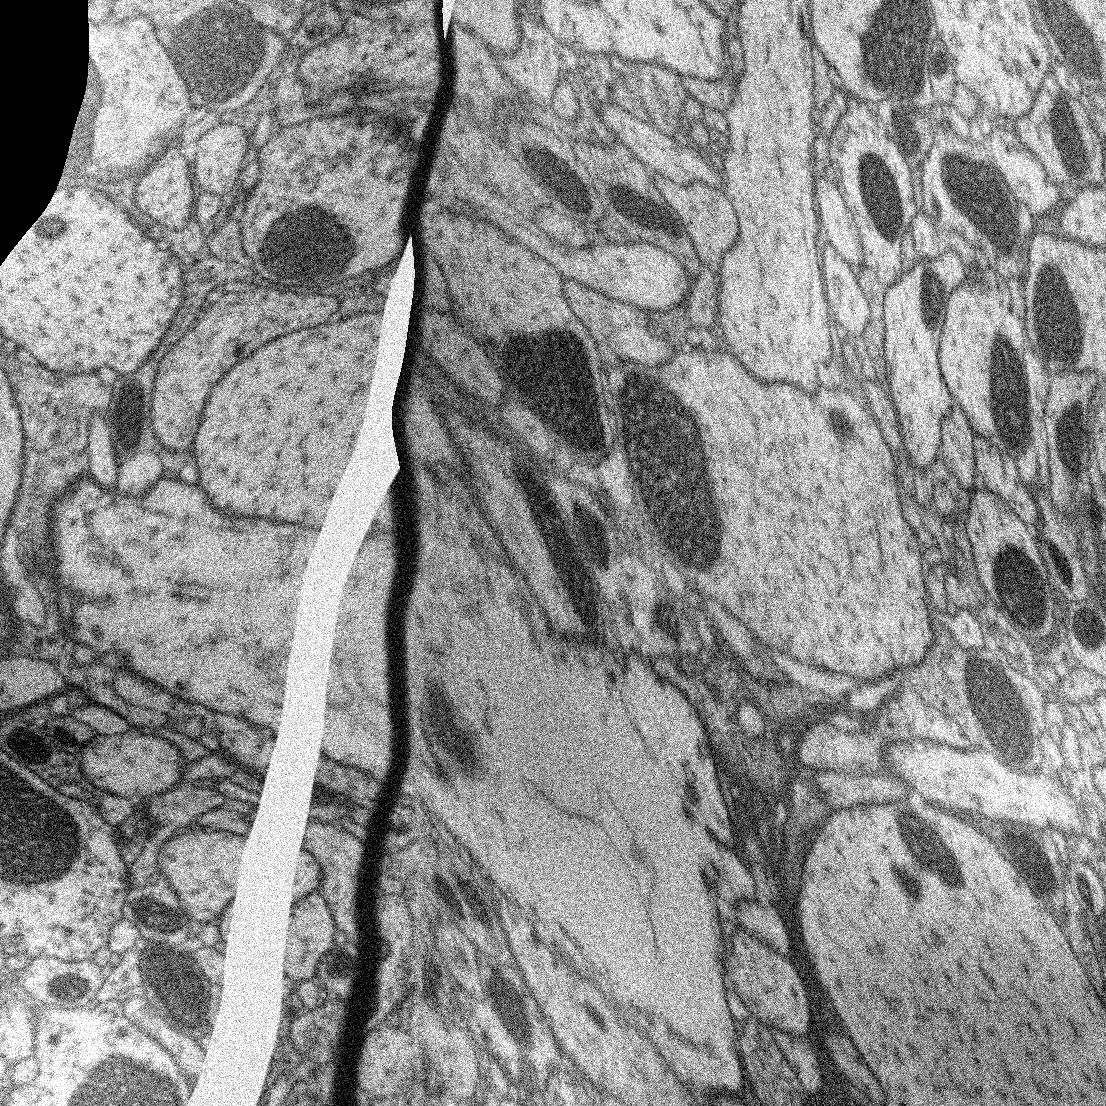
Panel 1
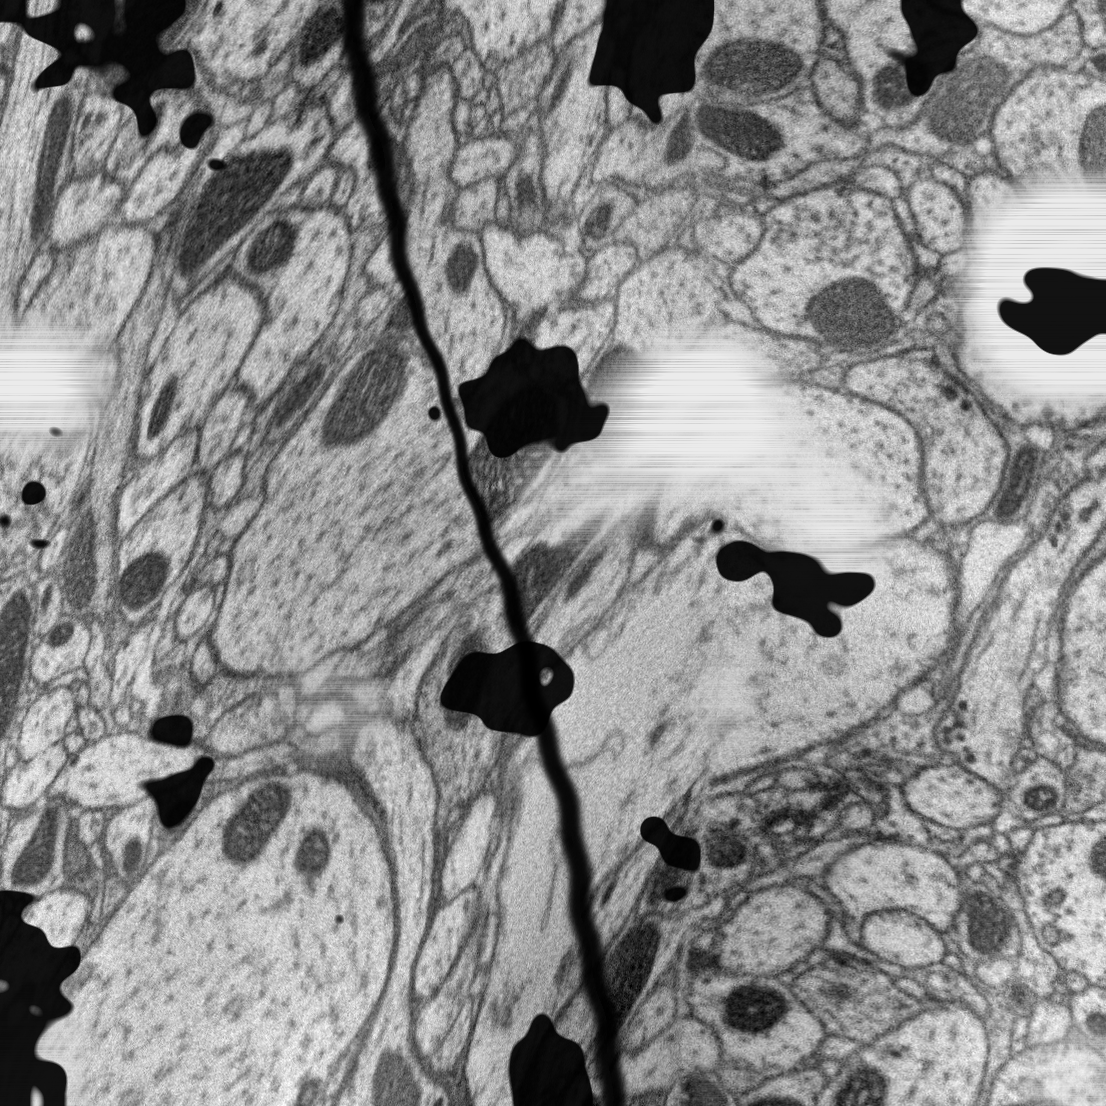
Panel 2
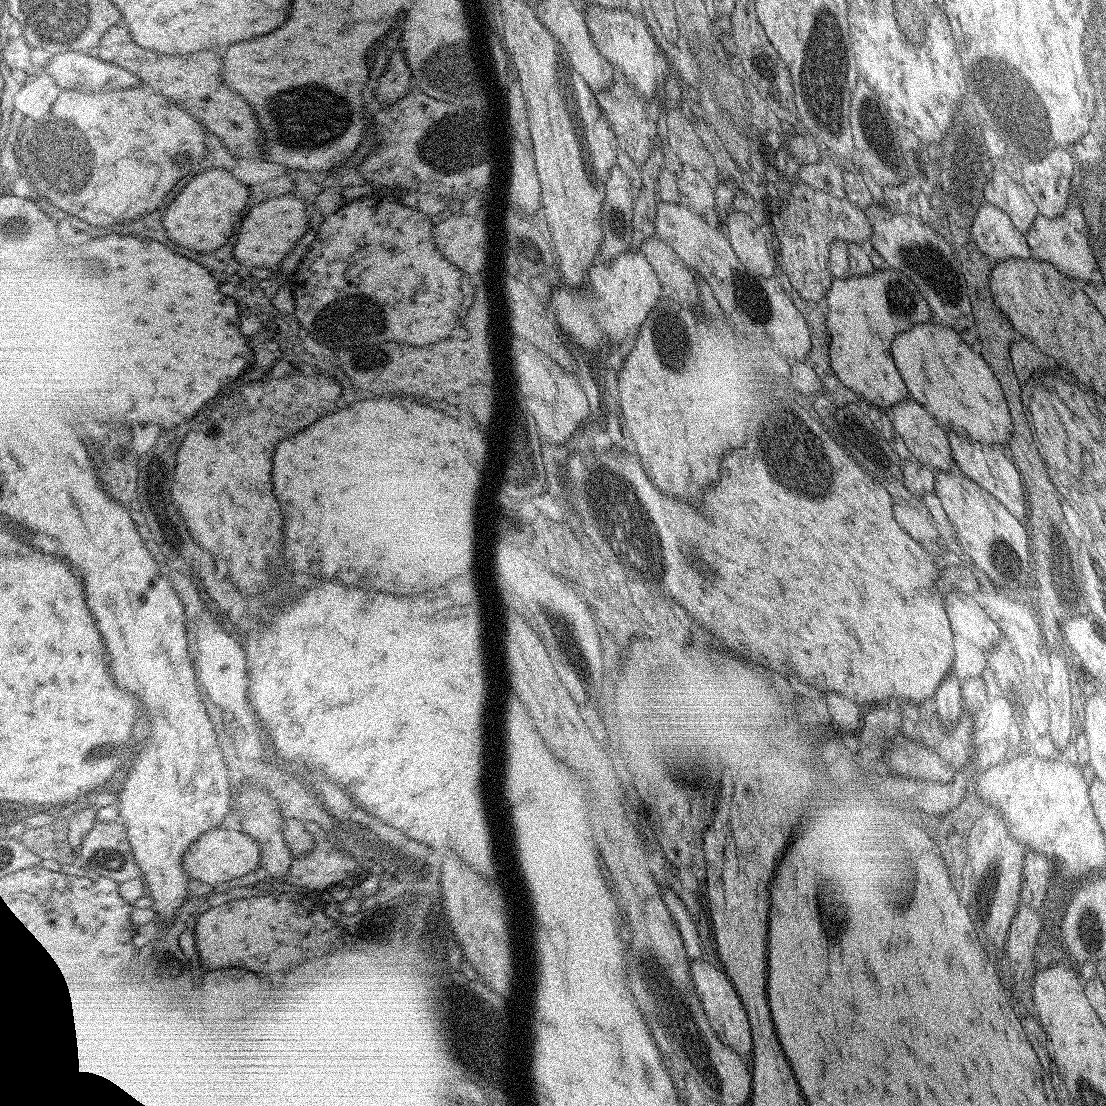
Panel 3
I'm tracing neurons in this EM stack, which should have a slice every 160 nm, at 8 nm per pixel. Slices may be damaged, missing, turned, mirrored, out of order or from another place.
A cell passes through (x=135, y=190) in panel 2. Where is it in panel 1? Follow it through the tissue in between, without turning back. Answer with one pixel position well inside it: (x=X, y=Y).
(x=1031, y=184)

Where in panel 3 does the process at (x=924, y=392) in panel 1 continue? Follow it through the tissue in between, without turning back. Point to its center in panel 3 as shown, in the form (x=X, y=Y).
(x=867, y=312)

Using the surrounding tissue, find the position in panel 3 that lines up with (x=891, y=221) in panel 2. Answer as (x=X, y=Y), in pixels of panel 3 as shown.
(x=309, y=235)

